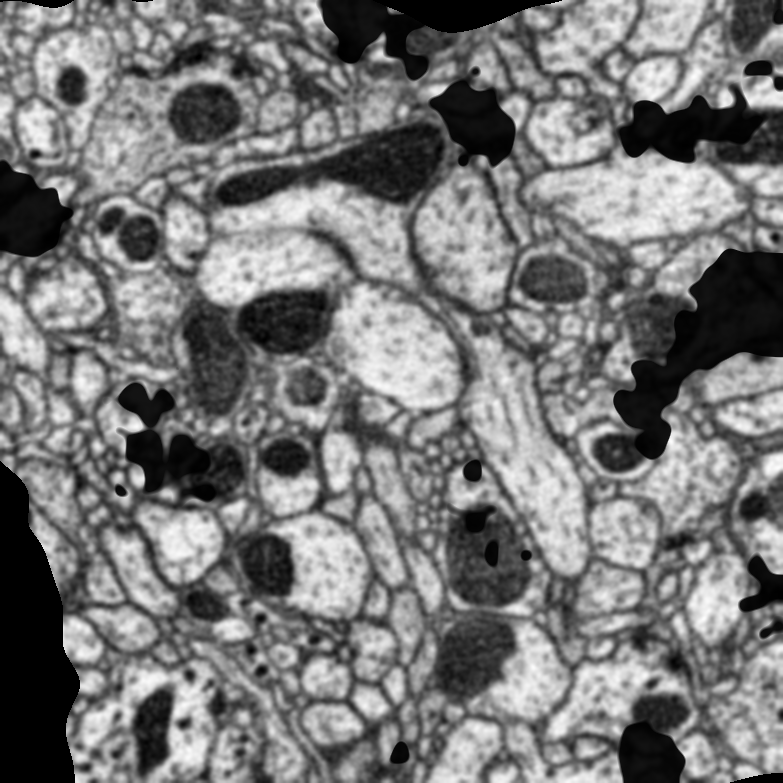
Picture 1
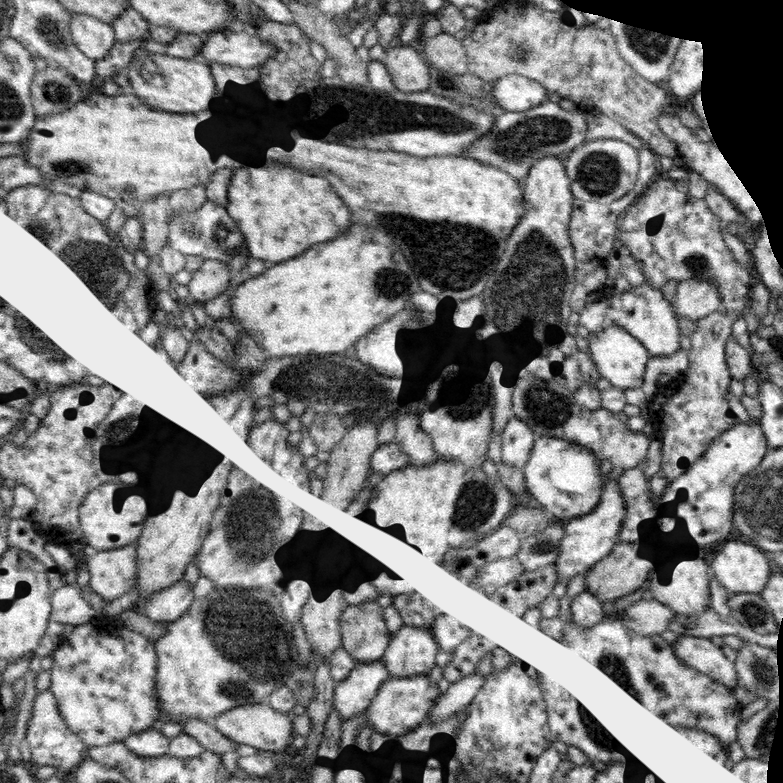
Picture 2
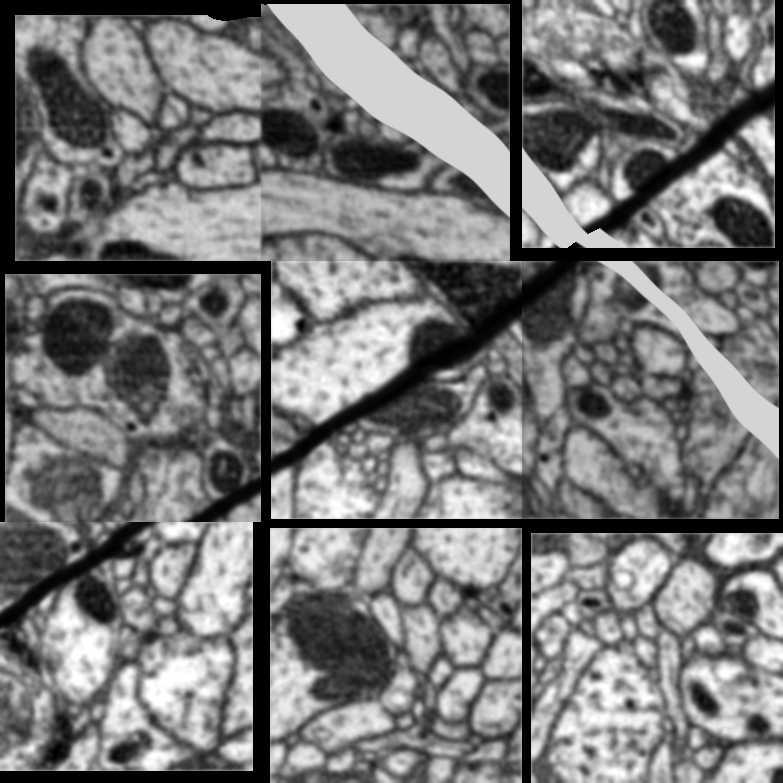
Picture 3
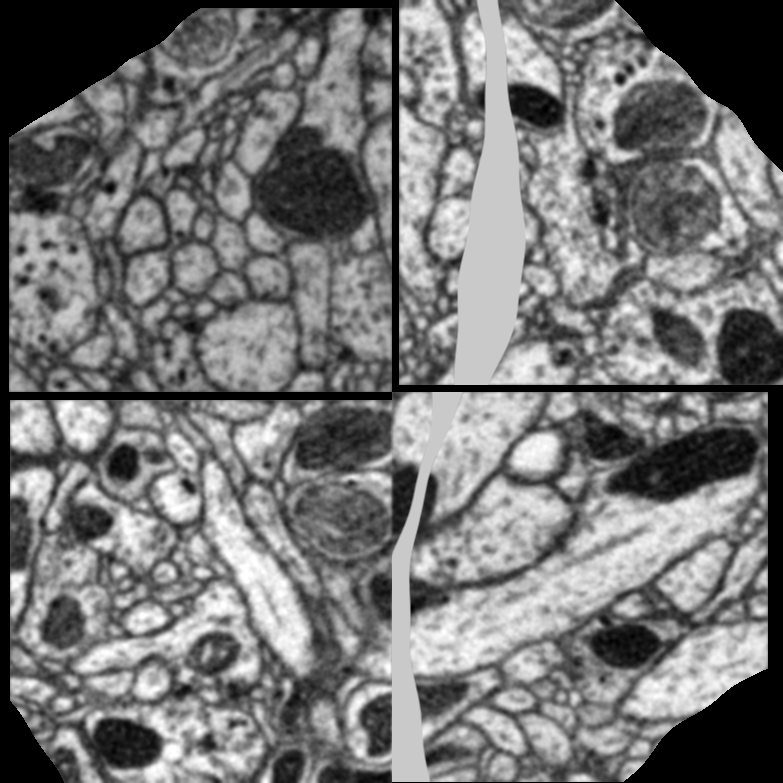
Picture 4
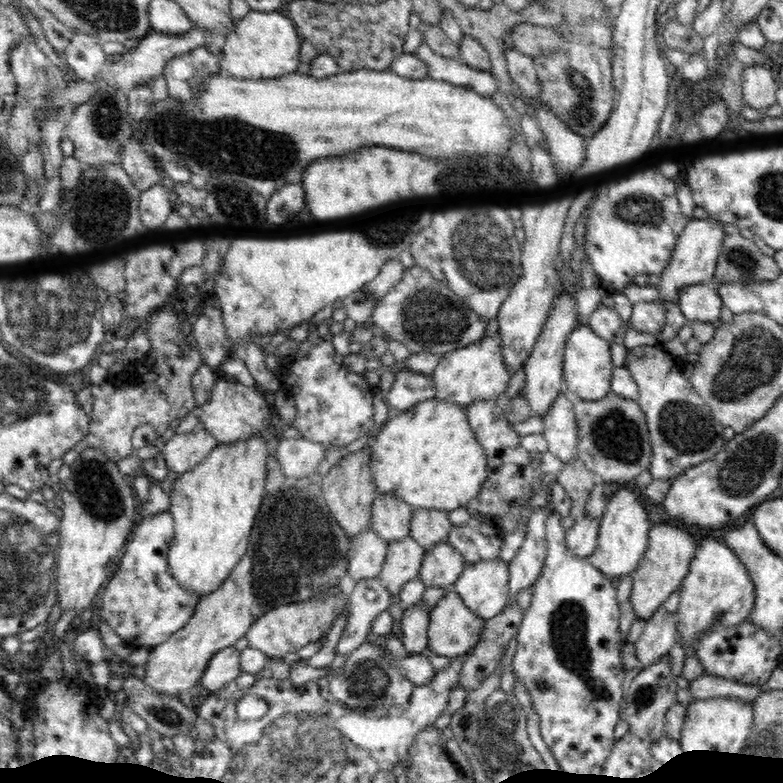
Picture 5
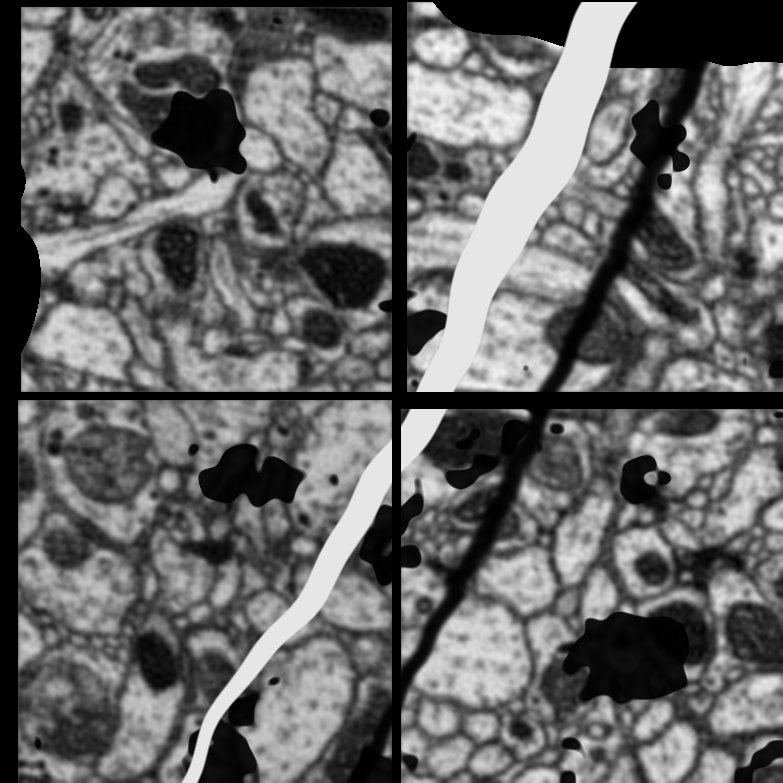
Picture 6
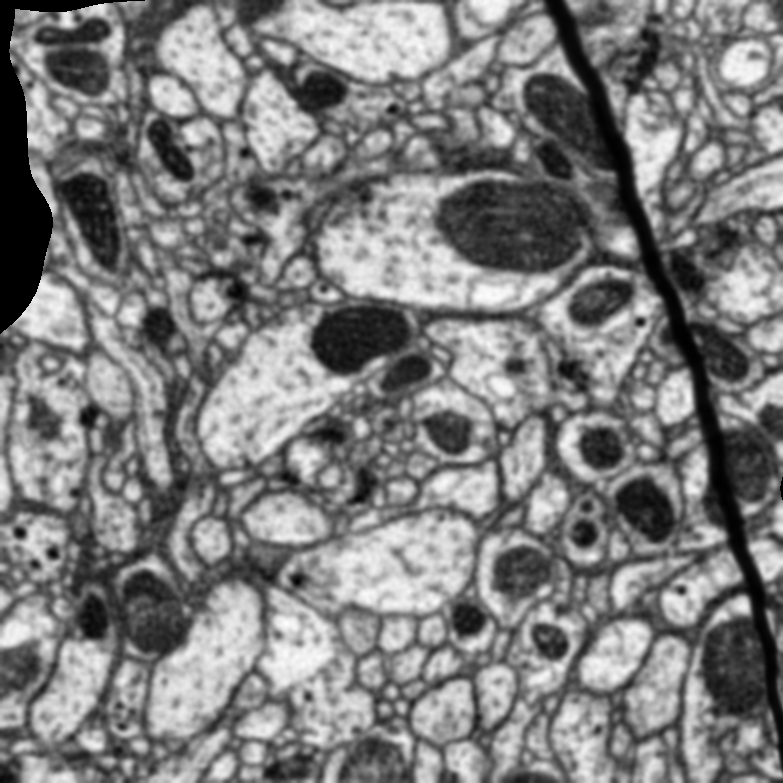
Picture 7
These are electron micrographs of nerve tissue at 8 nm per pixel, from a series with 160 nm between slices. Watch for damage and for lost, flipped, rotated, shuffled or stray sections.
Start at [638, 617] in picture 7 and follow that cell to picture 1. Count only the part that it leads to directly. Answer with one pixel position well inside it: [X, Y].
[129, 550]

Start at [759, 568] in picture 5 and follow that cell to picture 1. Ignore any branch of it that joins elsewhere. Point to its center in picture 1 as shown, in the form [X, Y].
[72, 638]

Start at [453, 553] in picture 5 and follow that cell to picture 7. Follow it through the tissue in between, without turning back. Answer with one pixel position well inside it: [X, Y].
[446, 663]

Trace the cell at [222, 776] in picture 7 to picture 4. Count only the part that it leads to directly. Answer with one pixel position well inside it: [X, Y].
[306, 53]

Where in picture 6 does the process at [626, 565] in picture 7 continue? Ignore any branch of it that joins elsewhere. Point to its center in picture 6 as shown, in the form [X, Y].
[660, 713]

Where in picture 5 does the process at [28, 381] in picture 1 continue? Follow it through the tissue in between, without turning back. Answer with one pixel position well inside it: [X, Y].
[749, 364]

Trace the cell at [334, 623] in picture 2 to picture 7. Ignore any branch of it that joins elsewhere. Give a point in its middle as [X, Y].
[408, 667]

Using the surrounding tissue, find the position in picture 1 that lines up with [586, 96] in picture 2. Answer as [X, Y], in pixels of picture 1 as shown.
[141, 161]

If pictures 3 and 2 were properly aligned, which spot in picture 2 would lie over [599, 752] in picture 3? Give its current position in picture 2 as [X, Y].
[490, 759]

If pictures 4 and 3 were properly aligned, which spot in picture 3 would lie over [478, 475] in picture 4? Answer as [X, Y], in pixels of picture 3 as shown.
[341, 335]

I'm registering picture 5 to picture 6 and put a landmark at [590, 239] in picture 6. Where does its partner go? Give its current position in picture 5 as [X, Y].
[461, 72]

